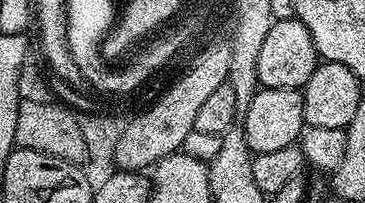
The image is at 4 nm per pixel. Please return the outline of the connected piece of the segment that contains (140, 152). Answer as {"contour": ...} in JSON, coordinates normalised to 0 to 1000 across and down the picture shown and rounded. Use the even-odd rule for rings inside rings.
{"contour":[[[616,217],[592,227],[578,256],[562,256],[545,276],[422,498],[411,537],[389,547],[356,591],[348,645],[312,709],[315,818],[334,842],[400,842],[419,823],[441,773],[490,749],[518,655],[532,645],[537,567],[548,552],[559,488],[578,478],[592,429],[622,414],[627,369],[630,251]]]}

